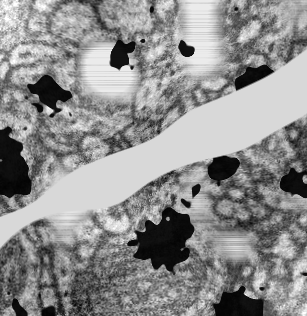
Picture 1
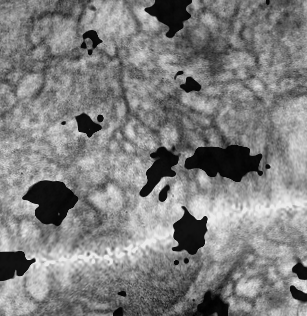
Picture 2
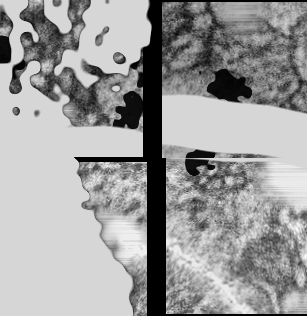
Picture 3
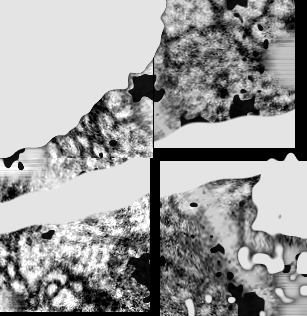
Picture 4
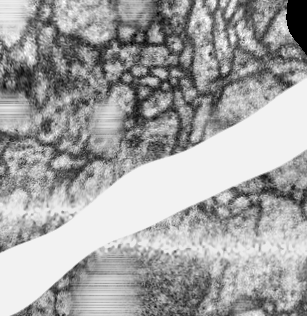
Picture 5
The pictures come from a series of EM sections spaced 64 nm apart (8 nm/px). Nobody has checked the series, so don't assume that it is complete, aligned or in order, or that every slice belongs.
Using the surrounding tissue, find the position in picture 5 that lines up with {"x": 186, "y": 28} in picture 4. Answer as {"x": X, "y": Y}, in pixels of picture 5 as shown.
{"x": 82, "y": 26}

